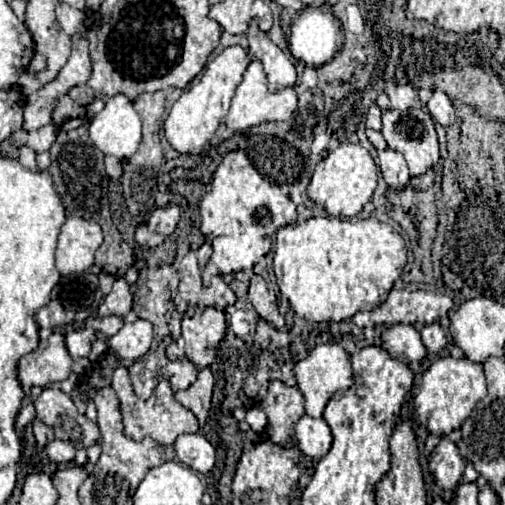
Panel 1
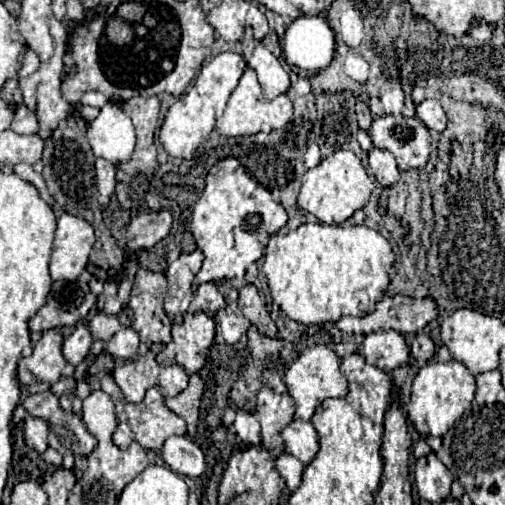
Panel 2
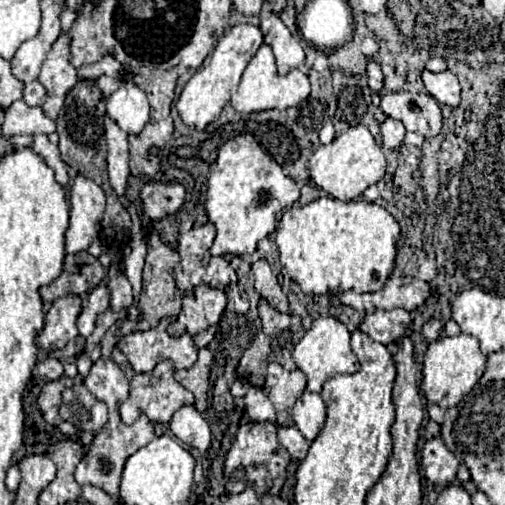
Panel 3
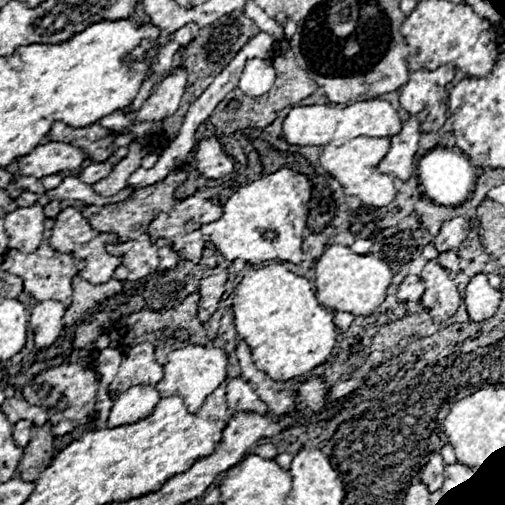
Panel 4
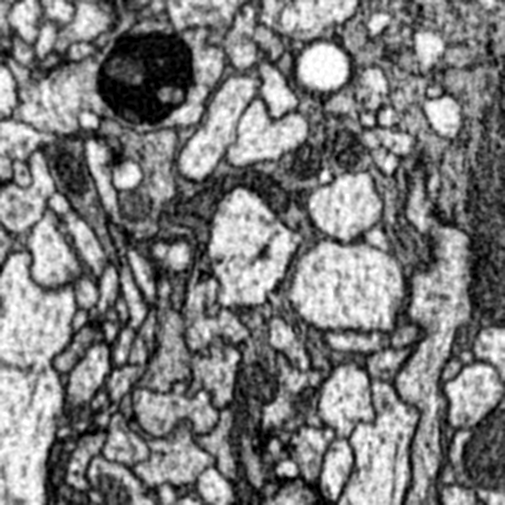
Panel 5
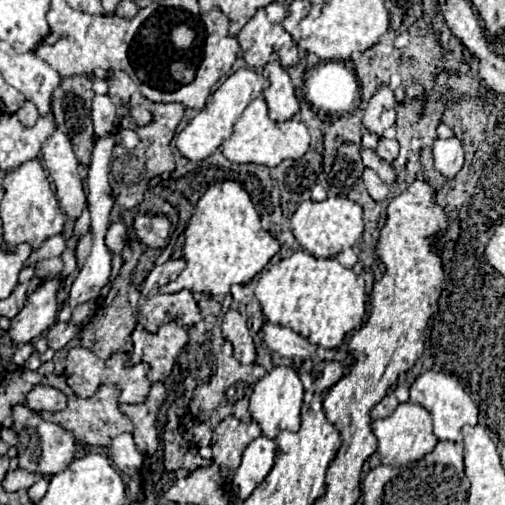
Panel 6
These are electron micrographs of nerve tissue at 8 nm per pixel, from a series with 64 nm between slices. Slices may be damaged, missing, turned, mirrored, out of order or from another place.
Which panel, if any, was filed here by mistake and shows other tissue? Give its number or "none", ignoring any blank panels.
none

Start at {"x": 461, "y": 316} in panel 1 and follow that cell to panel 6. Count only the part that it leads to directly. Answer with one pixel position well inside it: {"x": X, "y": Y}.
{"x": 451, "y": 406}

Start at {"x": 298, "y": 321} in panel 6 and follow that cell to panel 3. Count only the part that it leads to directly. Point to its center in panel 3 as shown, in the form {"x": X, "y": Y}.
{"x": 327, "y": 246}

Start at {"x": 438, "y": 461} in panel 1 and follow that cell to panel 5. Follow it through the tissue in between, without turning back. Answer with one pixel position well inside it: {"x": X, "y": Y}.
{"x": 458, "y": 501}

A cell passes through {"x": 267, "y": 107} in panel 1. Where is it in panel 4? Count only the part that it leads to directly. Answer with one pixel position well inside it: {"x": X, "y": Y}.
{"x": 353, "y": 165}

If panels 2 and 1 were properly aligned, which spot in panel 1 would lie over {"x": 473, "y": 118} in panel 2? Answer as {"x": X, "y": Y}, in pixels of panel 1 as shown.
{"x": 479, "y": 109}

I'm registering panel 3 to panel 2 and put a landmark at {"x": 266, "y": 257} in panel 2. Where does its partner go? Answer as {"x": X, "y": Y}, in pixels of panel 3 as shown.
{"x": 279, "y": 231}

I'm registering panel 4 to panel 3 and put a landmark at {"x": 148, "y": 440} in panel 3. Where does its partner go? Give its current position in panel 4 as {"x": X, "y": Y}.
{"x": 9, "y": 296}

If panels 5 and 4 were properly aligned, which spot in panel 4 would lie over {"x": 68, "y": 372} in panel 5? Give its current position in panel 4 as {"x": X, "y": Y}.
{"x": 52, "y": 142}

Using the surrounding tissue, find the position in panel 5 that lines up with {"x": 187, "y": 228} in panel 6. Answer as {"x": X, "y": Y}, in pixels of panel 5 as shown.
{"x": 207, "y": 247}

